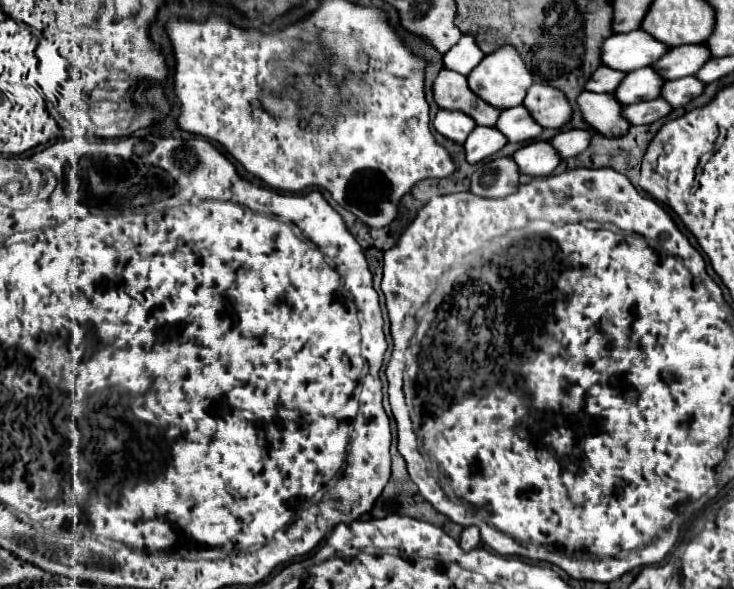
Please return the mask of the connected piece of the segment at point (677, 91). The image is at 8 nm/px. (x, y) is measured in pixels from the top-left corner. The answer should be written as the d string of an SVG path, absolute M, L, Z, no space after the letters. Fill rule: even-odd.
M685 76L665 82L661 98L665 98L673 108L681 108L699 94L703 94L703 90L705 90L705 82L701 82L697 76Z

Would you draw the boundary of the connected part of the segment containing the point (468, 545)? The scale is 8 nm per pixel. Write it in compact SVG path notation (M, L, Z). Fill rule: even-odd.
M477 526L463 528L463 532L461 532L461 540L459 540L459 544L461 544L463 550L473 550L473 548L479 546L479 542L481 542L481 536L479 536Z

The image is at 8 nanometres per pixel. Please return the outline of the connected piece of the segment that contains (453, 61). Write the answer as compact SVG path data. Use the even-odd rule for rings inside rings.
M463 36L445 56L443 56L443 62L445 62L445 68L449 70L455 70L463 76L469 76L471 70L485 58L483 50L479 48L477 40L473 36Z

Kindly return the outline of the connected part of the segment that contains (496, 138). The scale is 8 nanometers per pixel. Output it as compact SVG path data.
M477 126L469 138L465 140L465 154L469 164L477 164L507 144L505 134L501 134L495 126Z

